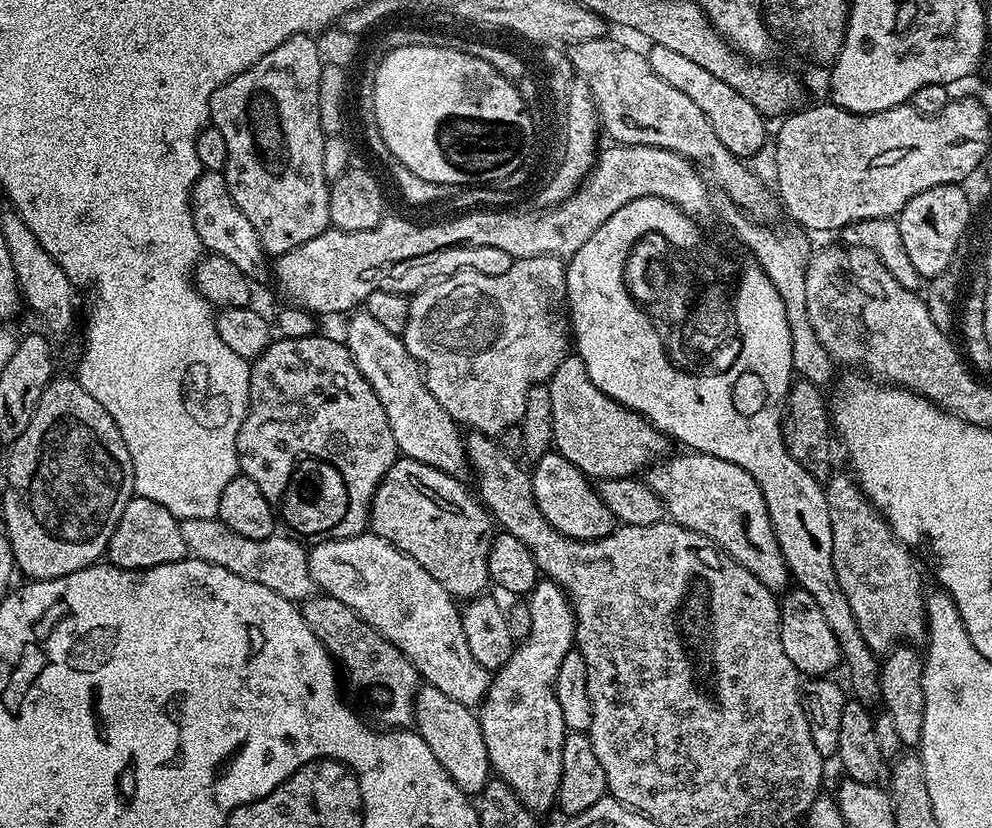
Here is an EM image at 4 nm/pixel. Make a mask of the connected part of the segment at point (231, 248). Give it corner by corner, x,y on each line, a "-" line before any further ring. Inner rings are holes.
201,171
192,187
192,217
194,230
198,230
200,244
211,255
230,258
238,270
242,270
250,278
257,278
264,272
266,253
254,226
250,226
250,218
238,210
234,198
230,198
230,190
226,186
223,172

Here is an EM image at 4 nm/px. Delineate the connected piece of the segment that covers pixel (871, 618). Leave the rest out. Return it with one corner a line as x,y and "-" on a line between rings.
833,474
826,481
828,509
830,510
830,530
834,530
834,574
842,594
850,601
854,610
854,622
866,638
866,646
877,654
887,654
900,645
916,646
925,639
928,630
928,615
924,609
926,587
920,577
921,565
917,557
892,532
892,527
884,521
880,511
864,496
864,491
851,475

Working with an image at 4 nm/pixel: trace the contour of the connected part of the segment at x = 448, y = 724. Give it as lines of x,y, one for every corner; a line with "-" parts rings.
425,683
416,694
416,718
414,730
430,746
430,751
438,762
442,762
442,770
454,778
454,782
469,794
478,794
487,786
492,763
486,754
486,738
482,738
480,717
462,702
454,702
454,698
442,694
433,684

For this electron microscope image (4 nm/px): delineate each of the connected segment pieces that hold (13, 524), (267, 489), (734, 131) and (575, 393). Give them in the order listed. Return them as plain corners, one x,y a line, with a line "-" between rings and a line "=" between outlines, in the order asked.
53,375
52,381
42,390
38,406
30,418
30,426
22,430
17,440
11,441
8,452
8,484
16,500
4,504
2,522
10,538
13,565
27,578
49,580
74,574
74,570
89,568
107,553
110,534
122,518
122,510
134,495
134,466
130,450
122,438
122,430
106,414
99,402
80,384
75,375
=
317,334
306,338
276,338
268,345
262,355
257,356
250,364
250,394
248,395
248,412
244,415
242,426
236,435
236,453
240,463
240,472
258,485
258,490
266,494
266,502
270,502
272,511
276,513
279,523
284,524
293,537
304,542
337,540
350,538
369,527
372,515
372,499
390,466
398,458
398,449
394,442
394,434
390,430
390,418
386,418
386,410
382,410
382,402
378,402
378,394
362,378
362,370
354,362
347,343
331,340
328,336
=
652,44
647,49
646,55
650,62
651,69
655,74
662,78
663,82
670,82
670,86
674,86
674,90
682,90
682,94
686,94
686,98
690,98
698,105
698,110
702,110
702,114
706,114
706,118
710,118
710,126
714,126
714,134
718,134
718,138
722,138
722,142
726,146
726,150
730,150
730,154
741,158
749,158
755,152
760,152
764,148
764,139
769,139
770,128
766,125
766,118
758,110
754,110
754,106
750,106
750,102
746,102
746,98
742,98
742,94
738,94
738,90
734,90
734,86
726,86
726,82
722,82
722,78
714,78
714,74
710,74
710,70
702,70
702,66
698,66
698,62
690,62
690,58
685,58
683,54
678,54
675,50
668,49
667,46
661,44
=
579,354
565,356
546,383
554,413
555,451
593,481
635,477
669,455
668,437
642,414
602,394
602,390
590,382
590,374
586,374

